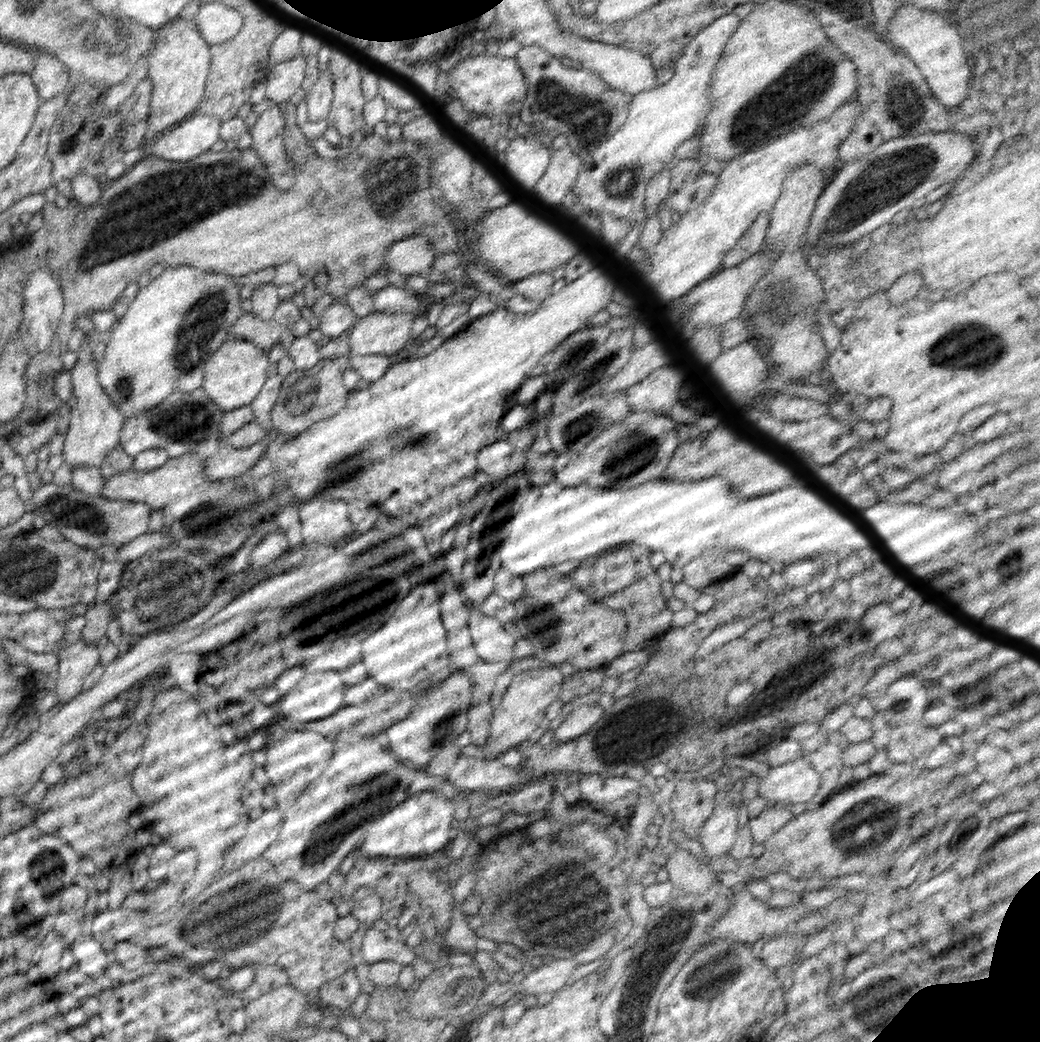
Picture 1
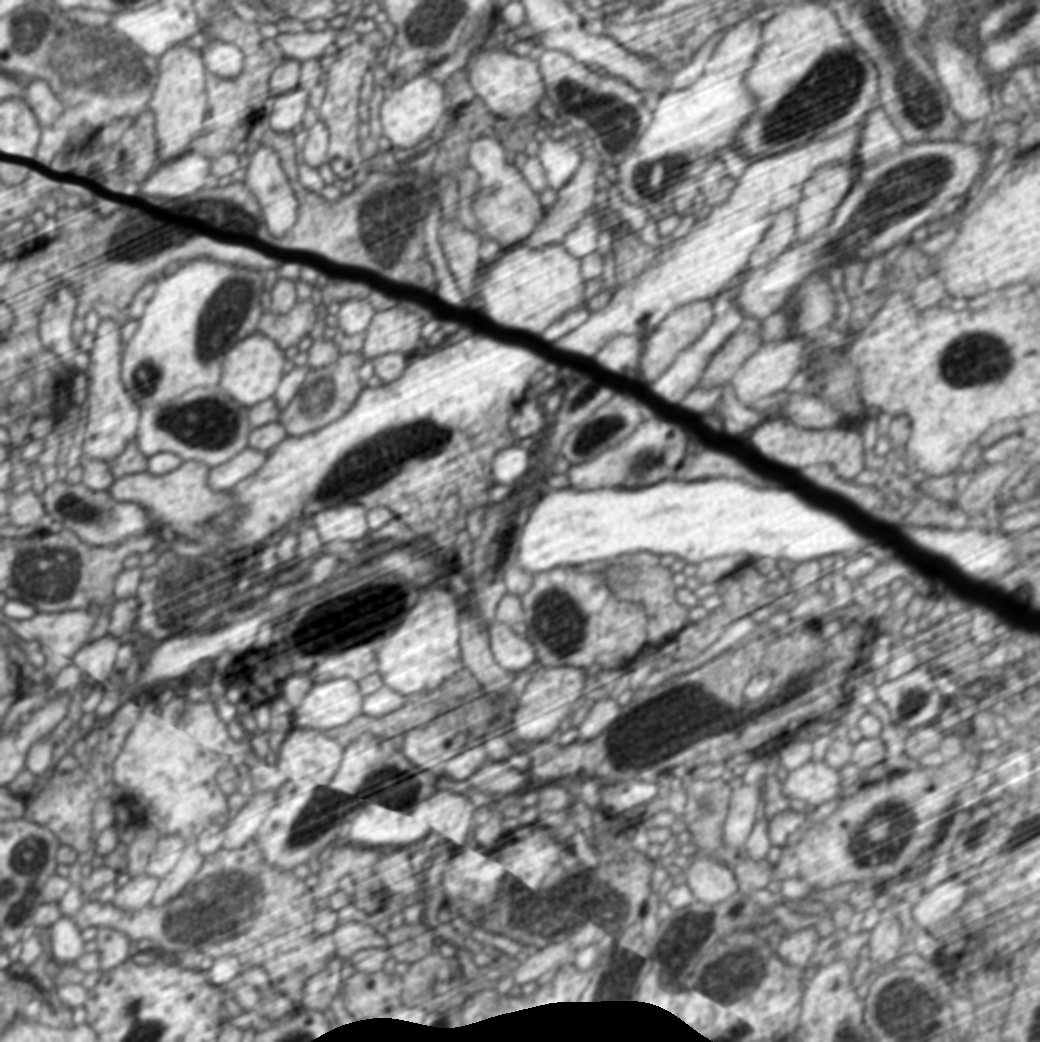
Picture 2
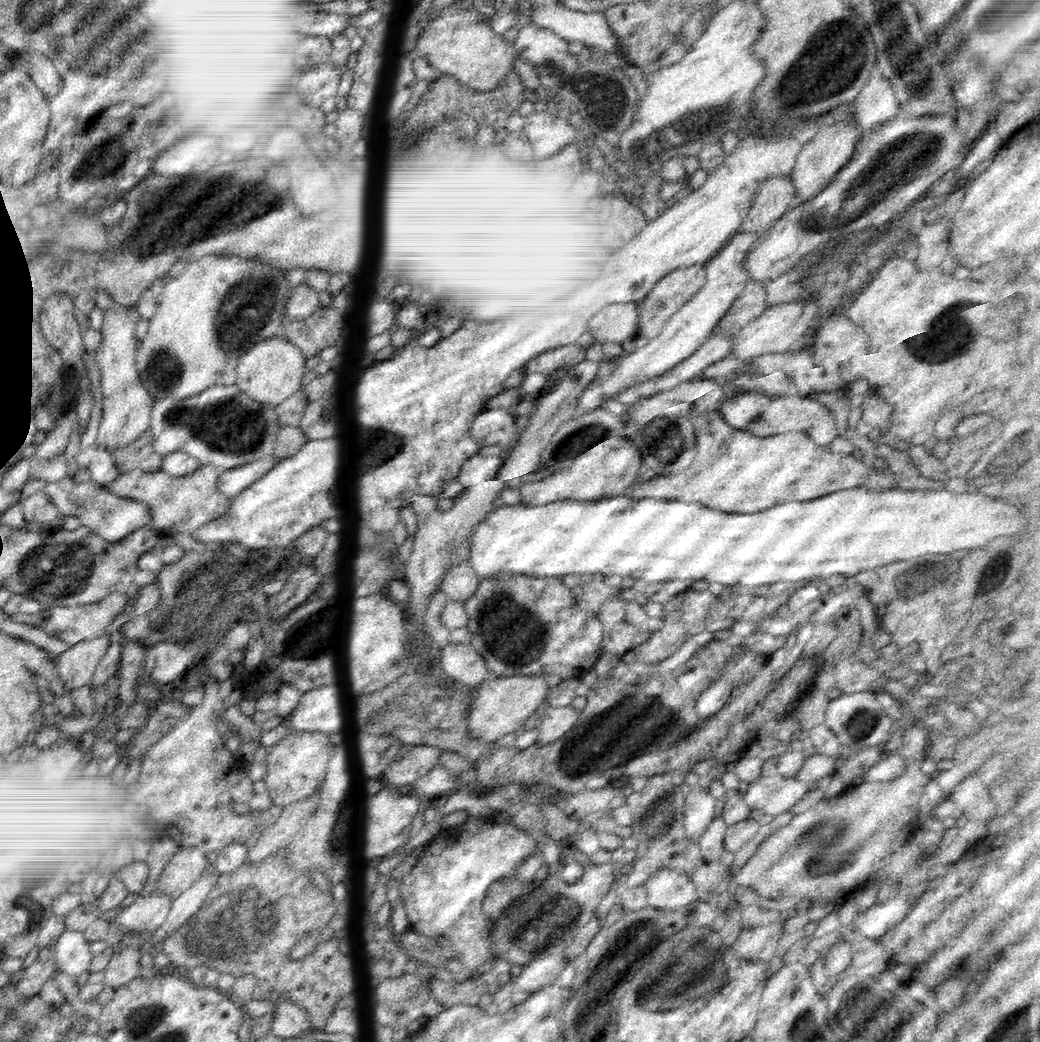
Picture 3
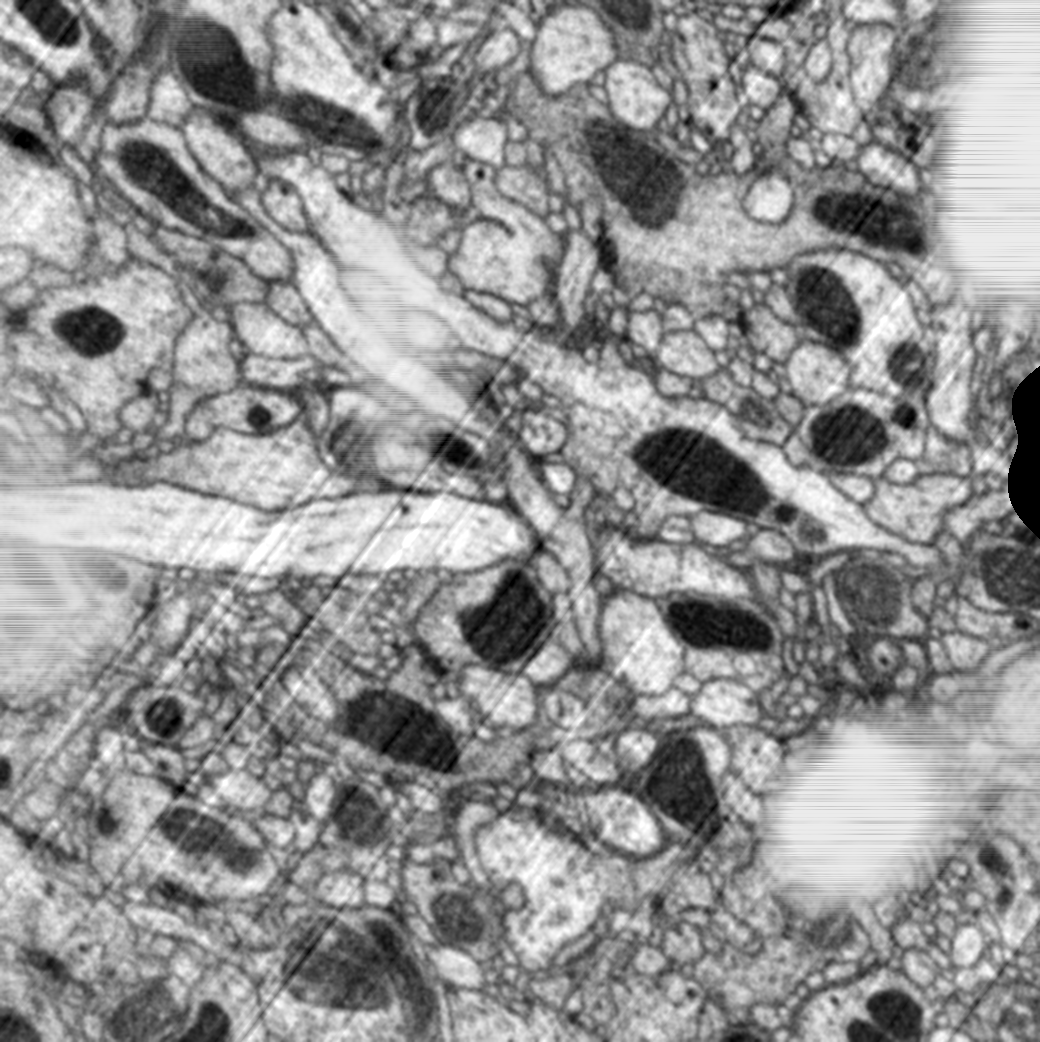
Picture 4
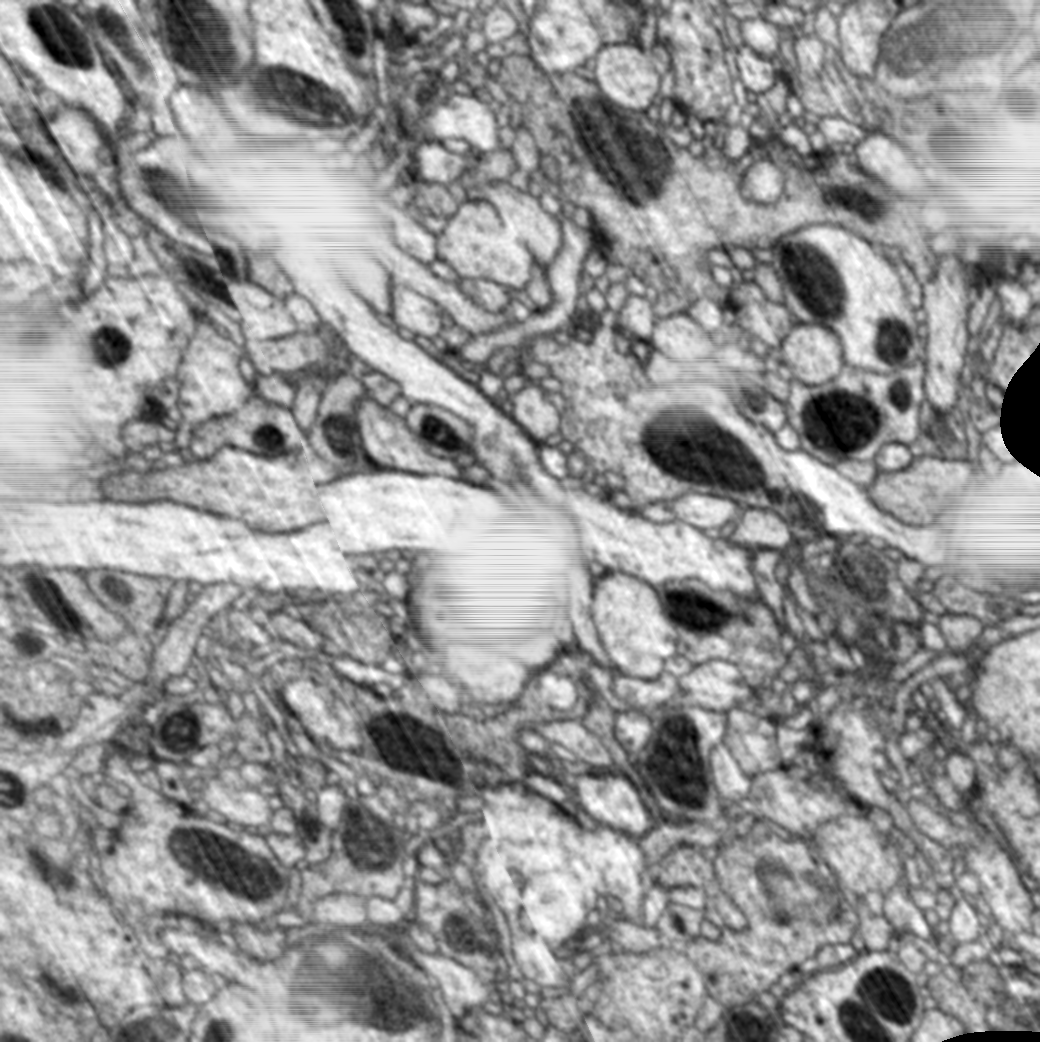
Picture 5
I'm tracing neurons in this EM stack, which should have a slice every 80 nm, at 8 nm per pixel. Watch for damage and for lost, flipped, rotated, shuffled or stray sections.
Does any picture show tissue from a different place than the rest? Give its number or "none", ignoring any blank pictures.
none

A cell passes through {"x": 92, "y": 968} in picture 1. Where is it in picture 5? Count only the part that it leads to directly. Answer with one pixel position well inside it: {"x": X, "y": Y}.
{"x": 963, "y": 927}

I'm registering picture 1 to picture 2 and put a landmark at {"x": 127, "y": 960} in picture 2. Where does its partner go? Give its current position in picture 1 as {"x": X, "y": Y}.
{"x": 144, "y": 969}

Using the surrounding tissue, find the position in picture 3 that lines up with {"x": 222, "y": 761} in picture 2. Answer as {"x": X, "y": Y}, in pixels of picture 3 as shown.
{"x": 245, "y": 781}

